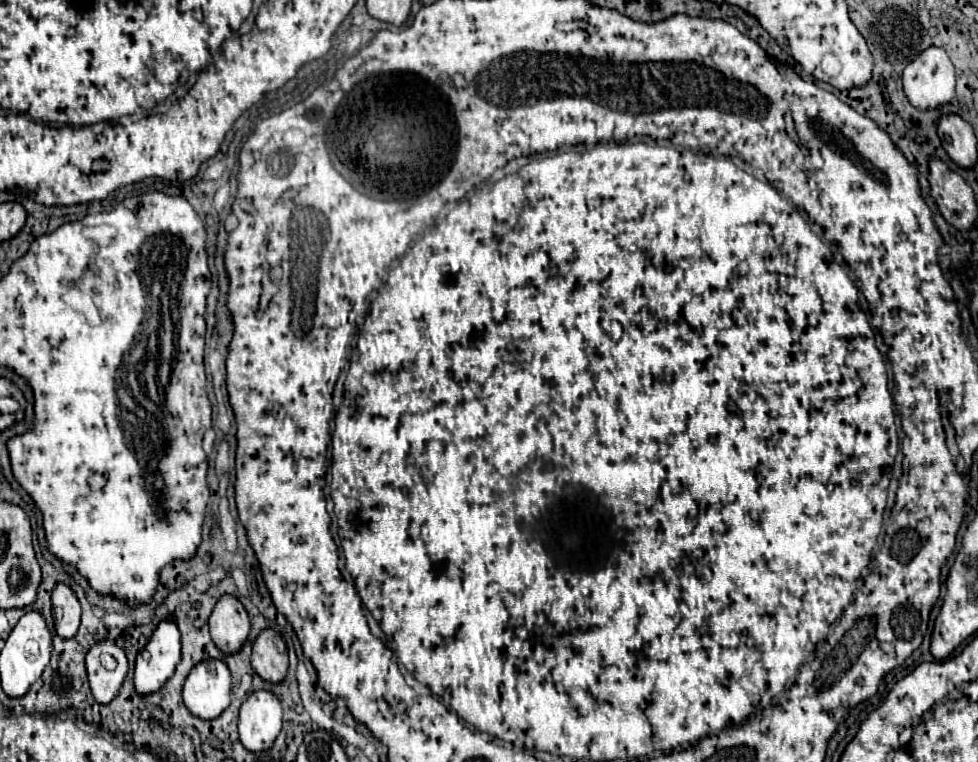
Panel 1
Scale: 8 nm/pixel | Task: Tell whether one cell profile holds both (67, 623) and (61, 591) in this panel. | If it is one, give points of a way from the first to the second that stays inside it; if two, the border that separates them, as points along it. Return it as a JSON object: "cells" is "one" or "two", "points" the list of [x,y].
{"cells":"one","points":[[67,617]]}

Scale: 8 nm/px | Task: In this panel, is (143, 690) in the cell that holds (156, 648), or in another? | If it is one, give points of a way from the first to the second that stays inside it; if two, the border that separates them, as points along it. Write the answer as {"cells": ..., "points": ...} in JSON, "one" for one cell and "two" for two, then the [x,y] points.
{"cells":"one","points":[[147,682]]}

